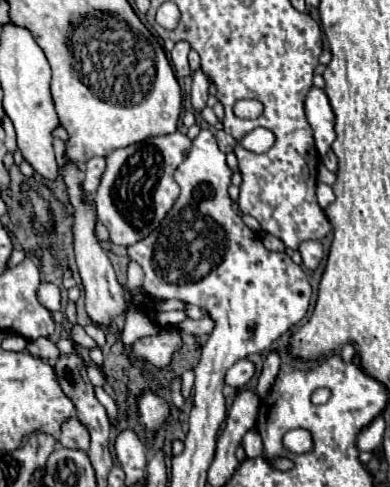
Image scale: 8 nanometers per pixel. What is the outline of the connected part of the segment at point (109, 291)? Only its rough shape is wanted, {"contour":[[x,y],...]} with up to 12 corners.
{"contour":[[83,171],[63,179],[75,215],[75,259],[85,311],[101,327],[127,311],[125,291],[99,245],[95,209],[81,201]]}

